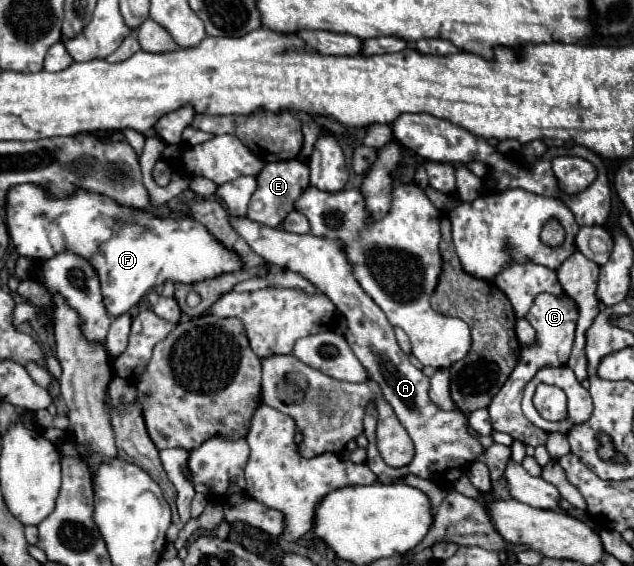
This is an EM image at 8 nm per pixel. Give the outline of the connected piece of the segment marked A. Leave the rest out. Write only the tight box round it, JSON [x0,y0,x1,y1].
[228,215,482,485]

